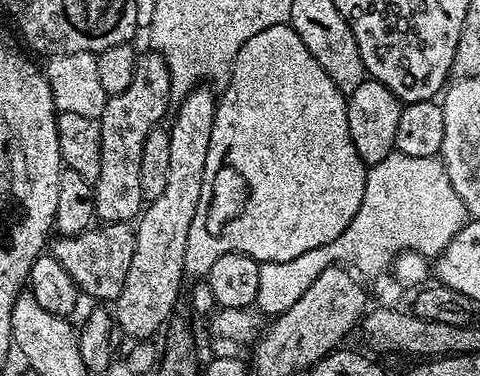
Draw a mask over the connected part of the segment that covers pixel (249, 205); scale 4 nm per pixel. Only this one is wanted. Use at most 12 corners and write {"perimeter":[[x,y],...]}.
{"perimeter":[[288,24],[217,100],[186,277],[351,226],[346,93]]}

